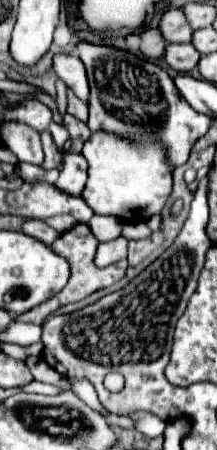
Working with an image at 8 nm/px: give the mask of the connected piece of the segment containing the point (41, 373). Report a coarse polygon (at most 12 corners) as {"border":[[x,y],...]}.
{"border":[[27,356],[25,364],[35,380],[69,390],[69,380],[57,374],[39,356]]}

